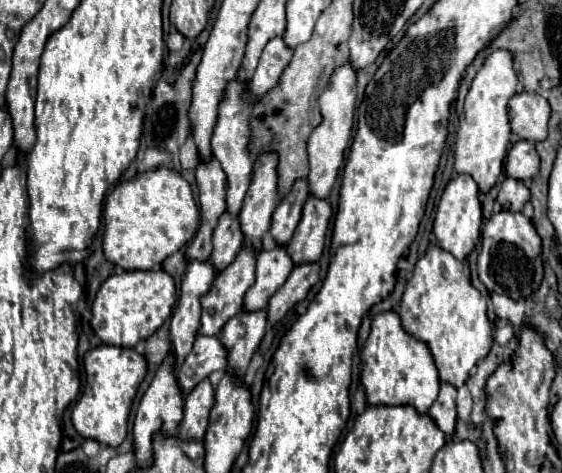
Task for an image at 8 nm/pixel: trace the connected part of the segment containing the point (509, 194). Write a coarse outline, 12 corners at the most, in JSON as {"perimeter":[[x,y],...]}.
{"perimeter":[[507,177],[497,201],[505,211],[521,211],[529,201],[529,189]]}

